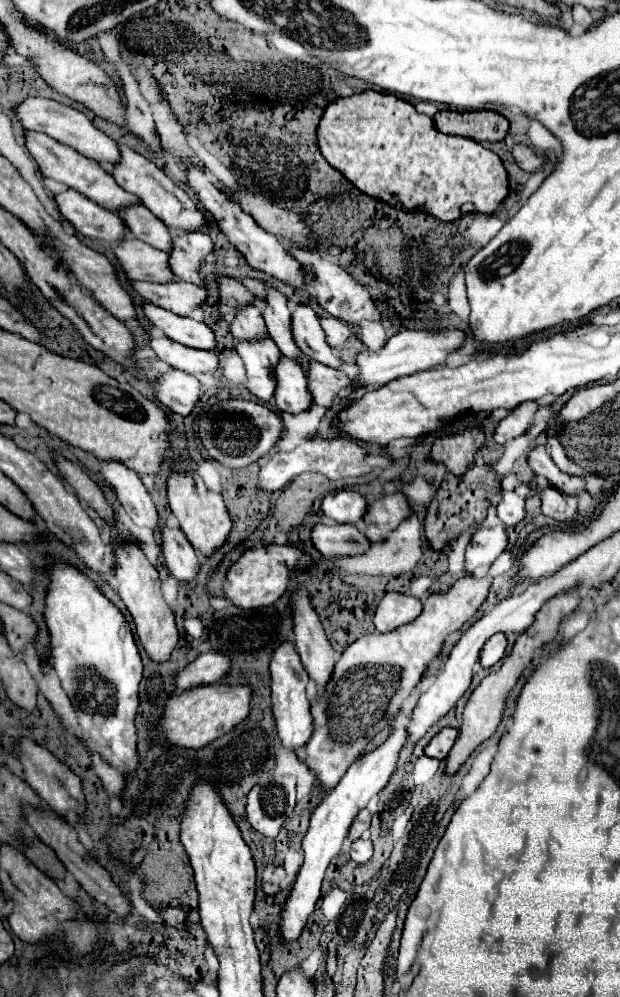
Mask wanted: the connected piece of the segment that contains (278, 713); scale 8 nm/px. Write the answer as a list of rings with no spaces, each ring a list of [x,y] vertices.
[[[283,640],[275,646],[275,652],[271,656],[271,700],[273,700],[273,716],[277,722],[279,738],[289,750],[297,750],[305,746],[305,742],[311,738],[313,732],[313,718],[309,712],[309,700],[305,696],[305,686],[309,682],[309,676],[299,660],[299,654],[295,652],[295,646],[289,640]]]

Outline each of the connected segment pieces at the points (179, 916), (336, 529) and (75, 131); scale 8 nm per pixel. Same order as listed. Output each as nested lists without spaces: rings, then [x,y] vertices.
[[[161,908],[161,910],[157,910],[159,914],[161,914],[161,918],[165,920],[165,924],[169,926],[169,928],[177,928],[177,930],[181,930],[181,928],[185,928],[183,924],[185,924],[185,912],[183,910],[179,910],[179,908]]]
[[[317,524],[311,530],[311,540],[325,558],[363,554],[369,546],[363,532],[353,524]]]
[[[27,98],[21,104],[17,104],[15,116],[23,124],[23,128],[35,130],[35,132],[43,132],[43,134],[55,138],[57,142],[61,142],[65,146],[71,146],[73,150],[81,152],[83,156],[97,160],[101,166],[109,168],[109,166],[113,166],[119,160],[117,144],[107,134],[97,130],[83,112],[79,112],[79,110],[71,108],[71,106],[65,106],[65,104],[49,100],[49,98]]]

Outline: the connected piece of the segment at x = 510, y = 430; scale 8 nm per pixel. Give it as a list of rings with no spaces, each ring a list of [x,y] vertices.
[[[533,400],[533,402],[523,402],[519,404],[507,418],[503,418],[499,424],[497,424],[497,430],[495,430],[495,442],[497,444],[505,444],[507,440],[513,440],[517,436],[523,436],[527,434],[527,430],[531,428],[531,422],[535,418],[539,410],[539,404]]]

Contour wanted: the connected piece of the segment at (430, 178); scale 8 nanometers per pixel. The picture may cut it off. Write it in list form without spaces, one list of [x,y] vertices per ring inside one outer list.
[[[365,90],[349,98],[337,98],[327,104],[317,126],[317,142],[319,142],[319,150],[323,158],[361,192],[373,198],[379,198],[381,202],[389,206],[395,206],[395,208],[399,206],[409,212],[415,208],[429,210],[433,216],[445,222],[451,222],[471,212],[491,214],[499,206],[499,202],[507,196],[509,192],[507,172],[499,156],[495,156],[495,152],[479,144],[479,142],[503,140],[507,128],[509,128],[507,118],[493,110],[469,110],[469,112],[441,110],[431,118],[425,114],[417,114],[409,102],[393,94]]]

